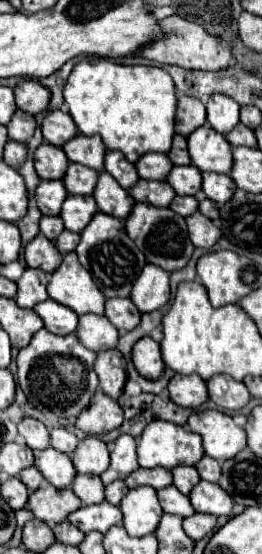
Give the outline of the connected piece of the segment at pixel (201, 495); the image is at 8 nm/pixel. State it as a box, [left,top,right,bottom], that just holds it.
[190,481,234,515]

